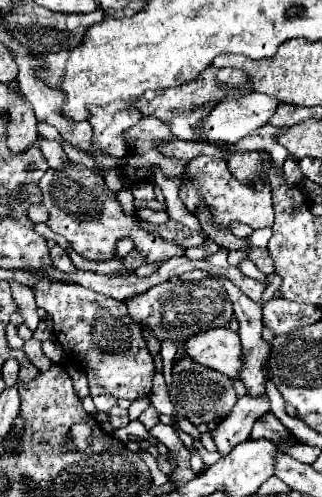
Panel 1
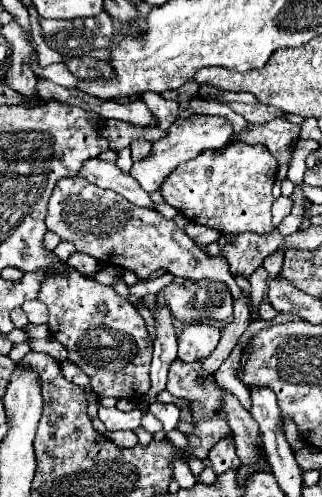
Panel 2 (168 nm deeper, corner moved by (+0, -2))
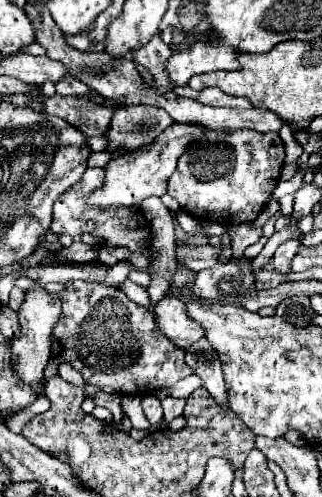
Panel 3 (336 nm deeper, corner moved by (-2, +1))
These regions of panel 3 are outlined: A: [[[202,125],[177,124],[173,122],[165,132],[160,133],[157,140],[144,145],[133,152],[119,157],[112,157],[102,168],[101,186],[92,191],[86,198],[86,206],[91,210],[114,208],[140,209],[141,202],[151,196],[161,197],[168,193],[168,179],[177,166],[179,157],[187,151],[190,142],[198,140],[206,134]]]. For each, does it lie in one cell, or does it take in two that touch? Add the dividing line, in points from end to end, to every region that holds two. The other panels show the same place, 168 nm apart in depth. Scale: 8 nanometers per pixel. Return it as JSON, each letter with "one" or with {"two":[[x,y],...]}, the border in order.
{"A":"one"}

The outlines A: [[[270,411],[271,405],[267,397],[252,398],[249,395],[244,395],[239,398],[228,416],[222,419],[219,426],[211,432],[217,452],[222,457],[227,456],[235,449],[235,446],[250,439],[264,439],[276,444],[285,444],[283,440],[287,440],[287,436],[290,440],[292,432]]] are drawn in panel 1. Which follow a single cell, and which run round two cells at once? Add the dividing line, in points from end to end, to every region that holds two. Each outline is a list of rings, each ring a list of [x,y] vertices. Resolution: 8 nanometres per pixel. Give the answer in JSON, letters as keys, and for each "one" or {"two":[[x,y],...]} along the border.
{"A":{"two":[[269,411],[251,427],[250,438]]}}

